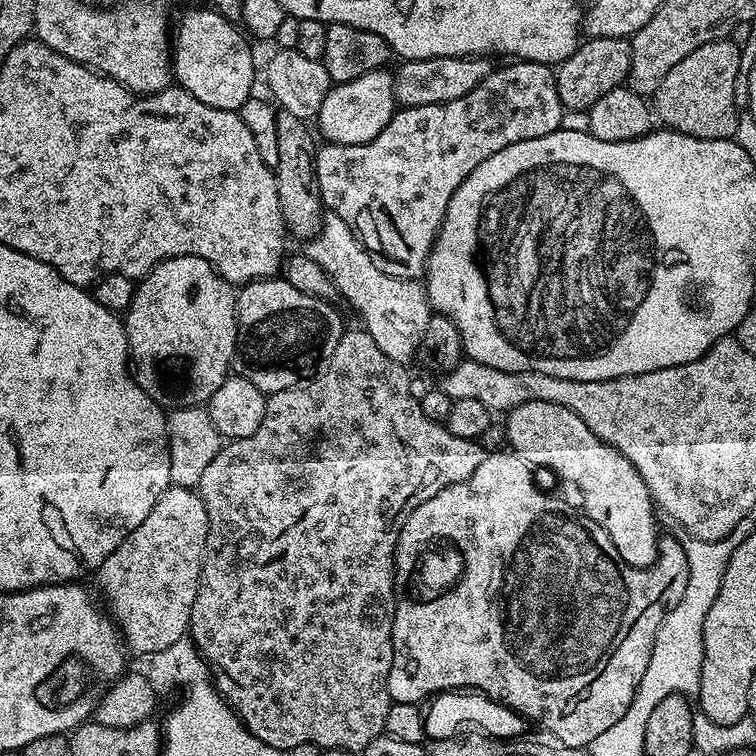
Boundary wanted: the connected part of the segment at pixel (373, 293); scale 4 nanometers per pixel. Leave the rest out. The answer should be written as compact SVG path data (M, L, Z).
M331 214L320 221L320 231L307 241L306 254L332 280L333 289L348 299L348 304L360 315L363 327L374 338L378 350L386 354L386 358L394 358L394 362L408 366L418 352L418 335L429 331L428 319L434 316L428 302L428 293L419 288L416 280L403 280L397 276L386 274L374 266L370 254L360 245L356 235L342 222L342 218Z

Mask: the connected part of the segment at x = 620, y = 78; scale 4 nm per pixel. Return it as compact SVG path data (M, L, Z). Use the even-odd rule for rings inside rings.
M588 38L555 69L558 98L569 113L590 109L602 94L621 87L628 79L632 42L628 38Z

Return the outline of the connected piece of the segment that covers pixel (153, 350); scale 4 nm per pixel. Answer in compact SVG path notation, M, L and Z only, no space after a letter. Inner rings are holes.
M179 256L178 258L164 260L137 283L134 298L130 302L127 312L123 313L122 319L128 339L130 360L134 365L136 384L151 400L155 396L168 396L168 400L188 400L193 406L204 406L207 405L208 400L214 394L214 390L218 390L218 386L222 386L222 382L228 379L236 354L236 292L233 285L222 279L213 270L210 262L206 262L197 256Z

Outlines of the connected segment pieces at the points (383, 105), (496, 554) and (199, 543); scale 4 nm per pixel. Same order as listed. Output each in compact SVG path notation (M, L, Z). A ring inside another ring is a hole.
M379 68L350 82L333 83L326 98L322 98L320 113L314 118L318 132L320 127L325 136L323 139L330 144L365 144L378 138L398 110L392 78L391 71Z
M511 450L487 453L482 466L478 466L478 470L470 474L470 478L454 486L446 486L446 490L438 490L434 498L422 502L422 506L414 509L410 518L406 518L396 543L396 584L404 584L404 580L408 580L408 564L412 564L412 560L416 560L416 556L420 556L420 552L428 548L428 540L432 540L432 532L436 532L436 536L441 538L442 534L446 534L446 536L452 536L452 540L460 544L460 550L464 548L464 556L468 556L468 576L462 576L460 580L455 581L446 590L446 598L474 600L474 604L472 604L472 610L454 610L448 614L434 614L434 610L432 612L422 610L420 604L412 604L408 596L404 596L404 600L396 600L396 617L392 623L394 662L390 666L388 696L398 704L402 702L420 704L439 693L475 690L512 708L526 721L541 724L553 736L551 739L559 742L563 747L588 748L594 742L594 738L598 738L598 734L603 734L605 730L610 730L610 726L614 726L614 722L618 722L634 702L638 682L642 682L642 674L646 674L646 666L650 663L650 654L654 650L654 634L658 634L658 626L662 626L662 618L666 618L668 611L678 606L678 598L682 598L682 594L686 591L688 577L686 550L679 539L676 541L672 536L661 535L658 540L656 561L648 568L630 566L620 557L614 542L610 542L610 534L606 534L601 524L594 522L583 511L575 512L574 509L567 508L562 501L547 496L536 485L532 472L530 465Z
M169 486L158 498L158 502L154 506L154 510L150 510L150 514L146 514L146 518L142 522L142 526L138 526L138 530L134 530L125 538L118 546L118 550L114 550L114 554L110 554L110 558L106 558L106 562L102 562L102 566L96 569L94 579L100 583L99 595L104 595L103 603L106 605L106 611L112 617L117 628L120 629L125 645L129 649L132 648L138 655L143 658L151 658L158 650L166 650L166 646L174 646L174 642L185 639L189 635L190 629L188 623L192 617L194 610L194 598L198 598L198 586L200 585L200 571L204 565L204 547L206 546L206 538L208 537L208 515L206 514L206 506L202 502L199 491L190 488L178 488Z

